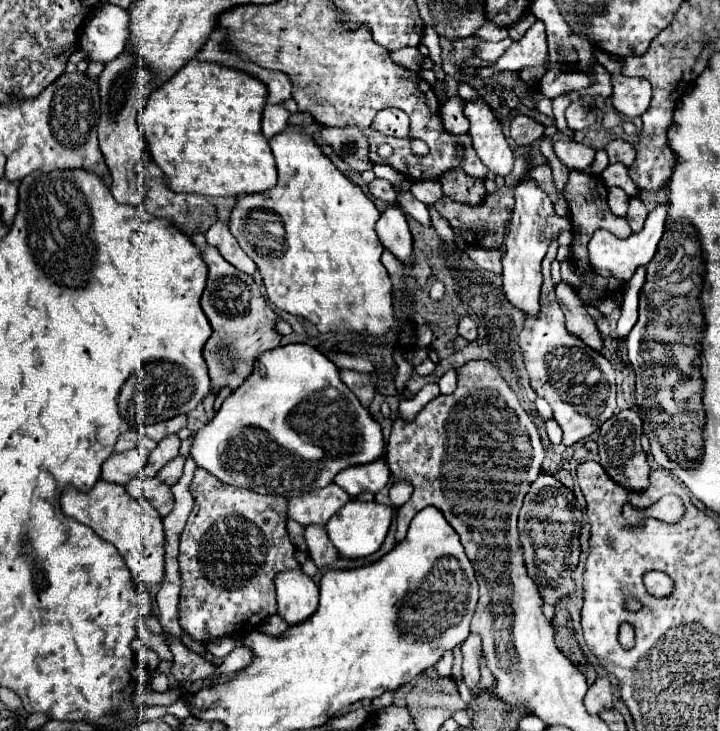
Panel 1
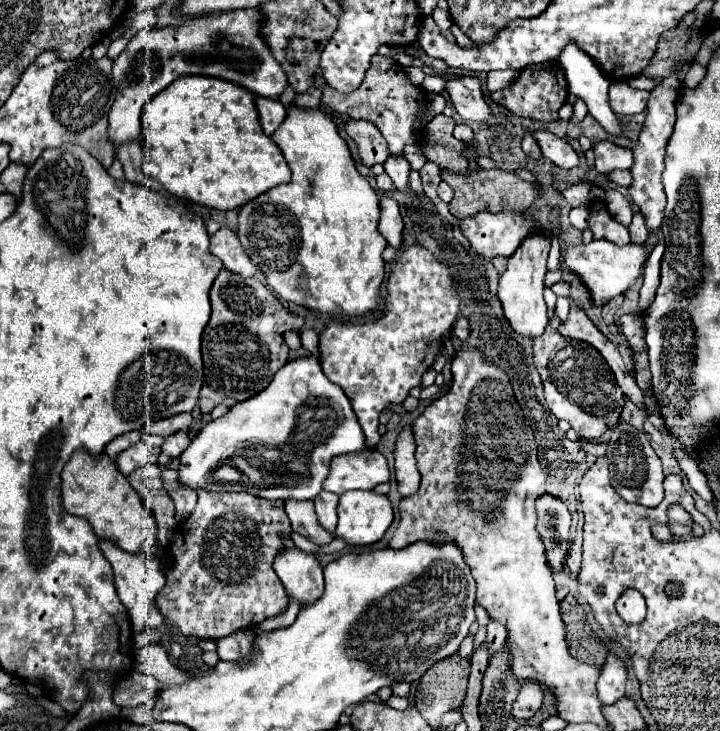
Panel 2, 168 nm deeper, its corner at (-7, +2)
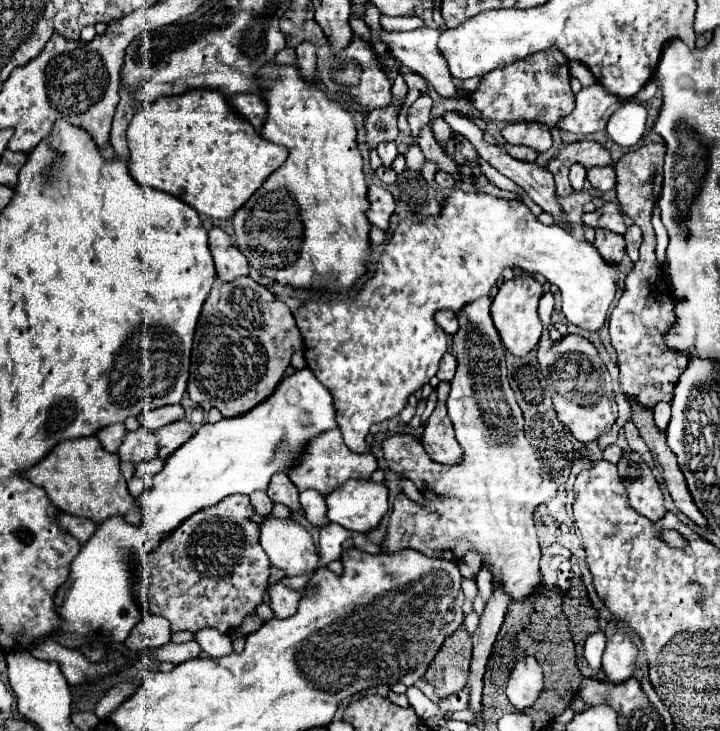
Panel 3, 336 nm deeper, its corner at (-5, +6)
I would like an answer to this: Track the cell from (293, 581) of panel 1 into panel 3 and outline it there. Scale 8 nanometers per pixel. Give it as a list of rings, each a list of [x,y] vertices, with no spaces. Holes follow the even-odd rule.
[[[268,514],[260,522],[260,546],[270,556],[270,562],[288,576],[320,568],[312,536],[294,518],[284,520]]]

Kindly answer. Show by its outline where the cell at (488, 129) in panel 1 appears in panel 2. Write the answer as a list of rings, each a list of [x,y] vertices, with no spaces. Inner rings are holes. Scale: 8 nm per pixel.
[[[462,76],[456,88],[454,88],[454,80],[450,80],[446,84],[448,96],[456,108],[456,112],[460,114],[460,118],[470,120],[470,122],[488,122],[492,120],[492,110],[488,108],[484,94],[482,94],[482,82],[478,76]]]

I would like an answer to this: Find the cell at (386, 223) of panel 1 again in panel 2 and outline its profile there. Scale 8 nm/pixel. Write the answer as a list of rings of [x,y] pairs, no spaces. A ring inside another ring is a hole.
[[[382,198],[380,200],[382,216],[378,222],[378,230],[382,236],[388,240],[388,244],[396,250],[402,248],[402,230],[404,230],[404,220],[400,216],[400,206],[394,198]]]

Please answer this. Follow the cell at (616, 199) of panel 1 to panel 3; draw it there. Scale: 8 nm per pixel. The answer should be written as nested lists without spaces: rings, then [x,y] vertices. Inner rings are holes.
[[[606,202],[602,208],[598,208],[590,214],[584,214],[582,224],[590,226],[590,228],[610,230],[614,234],[626,232],[626,224],[624,224],[624,218],[620,214],[620,208],[618,208],[618,204],[612,204],[612,202]]]

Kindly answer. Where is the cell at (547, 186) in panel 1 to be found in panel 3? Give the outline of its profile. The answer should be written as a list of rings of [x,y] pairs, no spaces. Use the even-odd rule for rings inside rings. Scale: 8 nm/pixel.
[[[426,124],[426,126],[422,126],[422,130],[420,130],[420,134],[418,134],[418,146],[420,146],[420,150],[424,152],[424,156],[426,156],[426,160],[432,160],[432,162],[436,162],[438,164],[438,168],[440,170],[444,170],[444,172],[450,172],[454,178],[458,178],[458,172],[460,172],[460,168],[446,156],[446,152],[442,150],[442,146],[434,140],[434,136],[432,136],[432,130],[430,130],[430,126]]]

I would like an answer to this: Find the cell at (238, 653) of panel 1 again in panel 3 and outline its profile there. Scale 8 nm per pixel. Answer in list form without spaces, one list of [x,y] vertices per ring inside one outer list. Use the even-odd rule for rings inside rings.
[[[202,628],[194,634],[194,640],[202,646],[202,650],[212,658],[222,658],[232,652],[232,640],[220,634],[214,628]]]

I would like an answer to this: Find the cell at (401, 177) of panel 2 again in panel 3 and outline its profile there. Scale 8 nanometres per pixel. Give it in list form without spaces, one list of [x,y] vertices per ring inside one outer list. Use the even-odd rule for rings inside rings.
[[[392,140],[378,144],[378,148],[376,148],[376,150],[378,150],[378,154],[380,154],[380,158],[382,158],[382,164],[384,164],[384,166],[390,166],[390,164],[392,164],[392,160],[398,156],[396,144],[394,144]]]

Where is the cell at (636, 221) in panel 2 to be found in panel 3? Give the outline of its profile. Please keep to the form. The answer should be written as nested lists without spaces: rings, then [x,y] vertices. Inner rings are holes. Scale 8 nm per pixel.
[[[630,226],[628,232],[624,234],[624,240],[626,240],[626,254],[630,256],[632,262],[638,262],[638,248],[640,248],[640,242],[642,242],[642,232],[638,226]]]

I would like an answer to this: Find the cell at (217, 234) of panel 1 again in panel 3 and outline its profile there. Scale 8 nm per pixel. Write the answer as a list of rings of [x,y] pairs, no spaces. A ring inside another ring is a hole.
[[[212,228],[208,232],[208,248],[214,260],[216,276],[222,282],[232,282],[238,276],[248,276],[250,266],[246,256],[242,256],[242,252],[238,252],[238,248],[232,246],[230,236],[224,230]]]

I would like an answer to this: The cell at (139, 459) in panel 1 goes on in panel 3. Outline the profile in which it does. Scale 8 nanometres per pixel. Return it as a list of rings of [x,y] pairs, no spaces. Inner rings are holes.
[[[142,426],[134,432],[126,432],[124,442],[118,450],[118,456],[120,456],[120,460],[132,462],[132,464],[140,464],[140,462],[156,458],[158,456],[156,436]]]

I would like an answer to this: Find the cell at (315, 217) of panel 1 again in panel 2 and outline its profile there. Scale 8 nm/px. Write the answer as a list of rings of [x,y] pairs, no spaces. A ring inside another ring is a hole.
[[[292,106],[288,110],[288,116],[284,120],[284,124],[272,134],[272,140],[278,144],[278,148],[282,150],[290,170],[292,170],[292,180],[288,184],[280,184],[264,194],[260,194],[258,198],[250,200],[248,204],[244,204],[240,208],[238,214],[238,236],[242,240],[244,250],[248,252],[250,260],[256,262],[256,266],[266,274],[268,286],[286,302],[294,302],[300,304],[304,308],[310,308],[314,312],[322,312],[322,314],[344,314],[344,316],[364,316],[364,314],[372,314],[374,310],[378,310],[378,300],[380,300],[380,284],[384,282],[384,260],[382,260],[382,252],[388,246],[386,238],[378,232],[378,220],[380,220],[380,200],[378,194],[370,188],[368,180],[364,176],[360,176],[360,172],[356,170],[348,146],[346,142],[338,136],[336,124],[332,122],[332,118],[320,110],[300,110],[296,106]]]

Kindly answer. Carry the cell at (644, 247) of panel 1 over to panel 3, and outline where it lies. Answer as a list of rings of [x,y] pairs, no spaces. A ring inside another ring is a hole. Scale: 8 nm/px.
[[[470,184],[464,190],[450,190],[446,204],[436,216],[422,222],[400,220],[392,240],[386,244],[376,262],[374,276],[354,298],[340,301],[309,299],[294,312],[296,326],[304,336],[306,366],[332,394],[336,422],[350,450],[370,452],[370,446],[366,444],[370,426],[396,418],[406,408],[408,398],[430,382],[432,376],[436,376],[440,358],[446,354],[448,340],[446,332],[438,330],[434,312],[460,310],[470,300],[488,296],[504,268],[522,268],[528,274],[540,272],[548,282],[560,288],[562,314],[570,324],[592,332],[602,330],[616,294],[618,266],[606,264],[598,252],[594,252],[594,244],[576,240],[558,224],[542,224],[526,204],[500,200],[490,194],[478,194]]]

